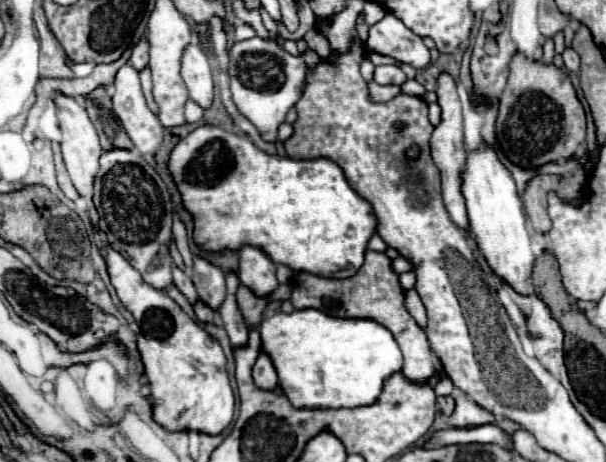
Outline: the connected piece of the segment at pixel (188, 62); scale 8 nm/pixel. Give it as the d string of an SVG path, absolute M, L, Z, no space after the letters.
M196 42L188 44L182 54L182 80L196 104L202 108L208 108L212 104L212 70L206 52Z

